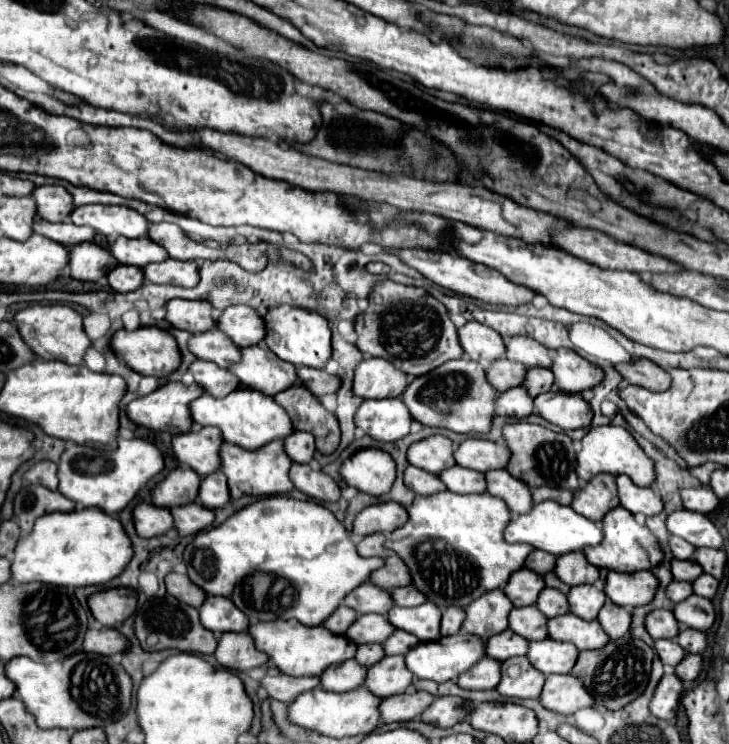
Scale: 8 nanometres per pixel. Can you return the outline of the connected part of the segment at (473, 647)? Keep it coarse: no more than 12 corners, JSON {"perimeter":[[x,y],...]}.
{"perimeter":[[453,634],[405,654],[415,678],[447,682],[483,658],[483,640]]}

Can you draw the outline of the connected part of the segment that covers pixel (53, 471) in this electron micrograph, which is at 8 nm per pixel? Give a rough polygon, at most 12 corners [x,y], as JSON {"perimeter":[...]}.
{"perimeter":[[41,460],[23,474],[31,484],[57,490],[57,464]]}

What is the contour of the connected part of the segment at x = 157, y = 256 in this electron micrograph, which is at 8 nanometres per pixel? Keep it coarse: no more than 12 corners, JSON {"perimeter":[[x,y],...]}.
{"perimeter":[[147,236],[117,238],[109,252],[119,264],[145,266],[167,258]]}

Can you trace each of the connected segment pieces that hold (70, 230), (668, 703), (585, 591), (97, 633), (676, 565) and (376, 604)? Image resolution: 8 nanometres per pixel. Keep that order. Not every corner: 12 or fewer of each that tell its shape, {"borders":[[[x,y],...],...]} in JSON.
{"borders":[[[35,220],[33,232],[63,246],[93,240],[95,230]],[[665,674],[653,690],[651,714],[675,718],[683,684]],[[593,584],[571,586],[569,610],[595,620],[607,596]],[[115,628],[87,630],[83,650],[123,652],[127,640]],[[671,560],[675,578],[691,582],[703,568],[695,560]],[[363,582],[345,606],[357,614],[385,614],[393,602],[387,590]]]}

